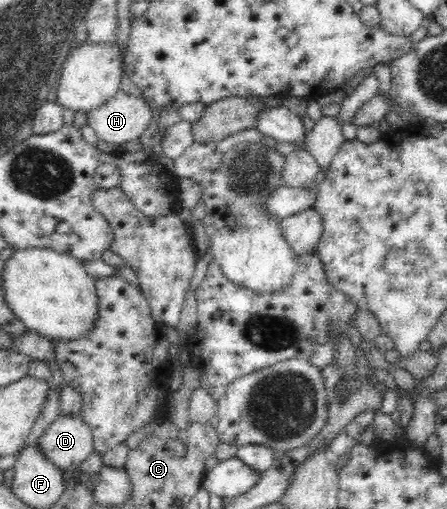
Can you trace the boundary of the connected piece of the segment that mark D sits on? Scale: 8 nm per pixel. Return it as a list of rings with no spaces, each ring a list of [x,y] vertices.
[[[58,414],[37,440],[37,446],[57,468],[75,470],[93,453],[91,427],[79,415]]]

